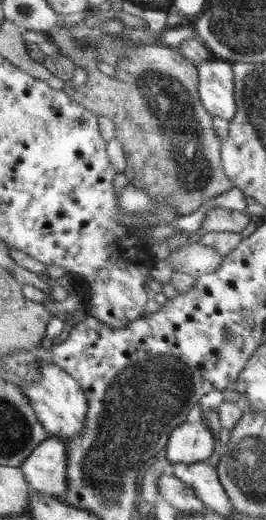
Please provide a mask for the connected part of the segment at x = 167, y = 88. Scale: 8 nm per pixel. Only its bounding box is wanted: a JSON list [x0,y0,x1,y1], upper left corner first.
[63,44,233,216]

